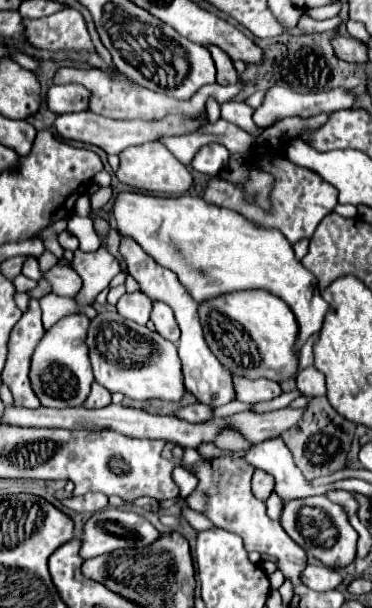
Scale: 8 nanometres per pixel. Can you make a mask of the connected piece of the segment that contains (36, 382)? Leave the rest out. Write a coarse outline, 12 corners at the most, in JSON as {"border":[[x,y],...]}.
{"border":[[69,315],[41,339],[31,385],[41,405],[85,403],[95,381],[89,319]]}

